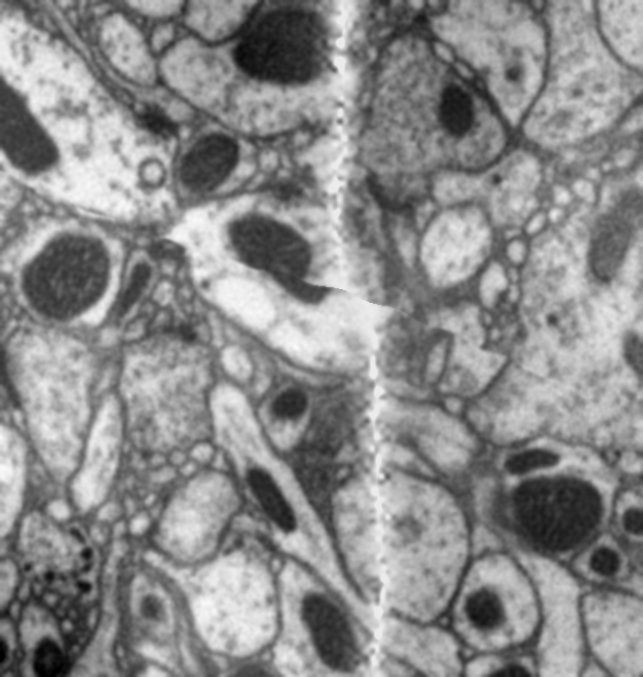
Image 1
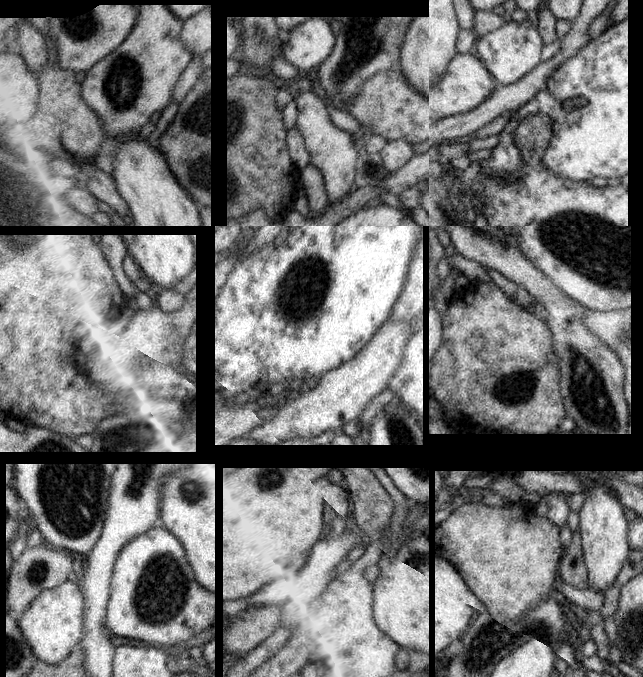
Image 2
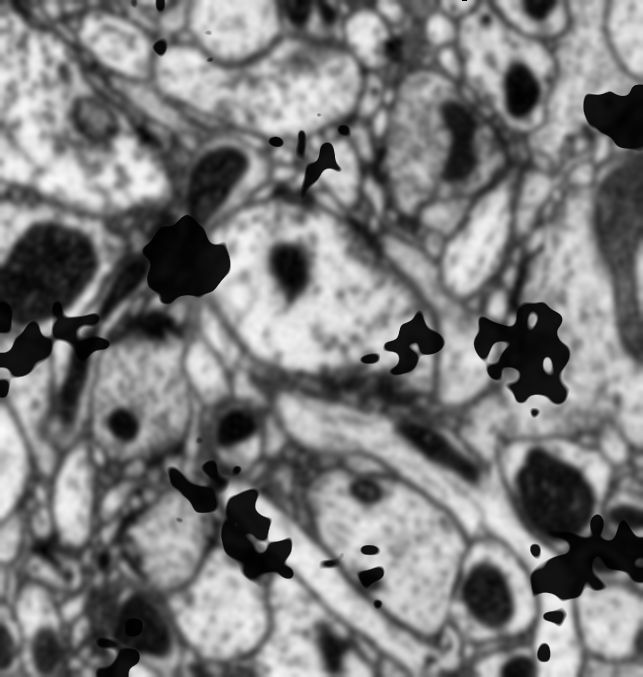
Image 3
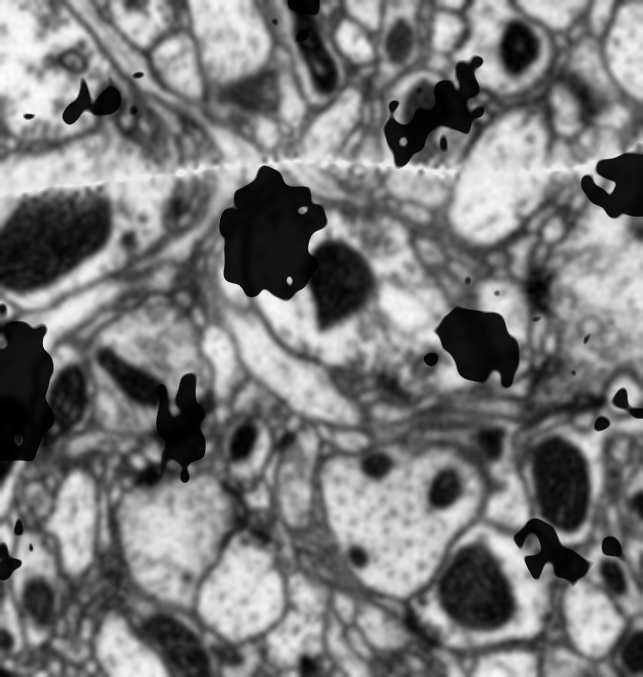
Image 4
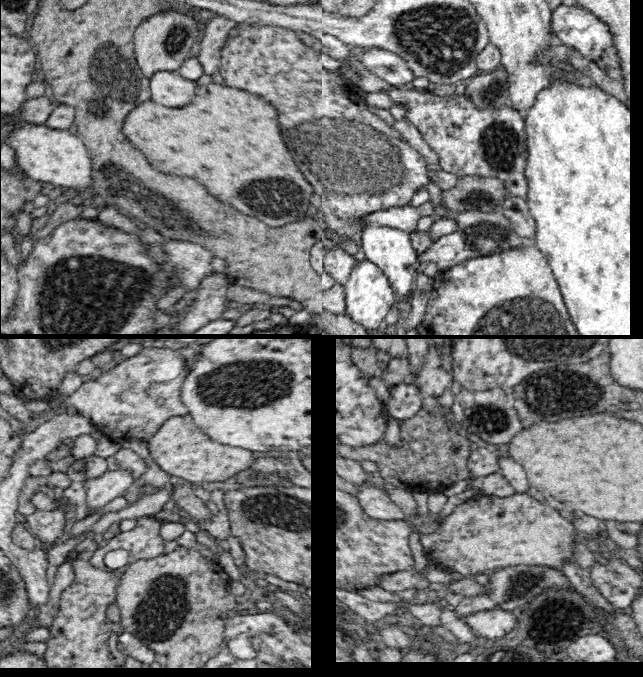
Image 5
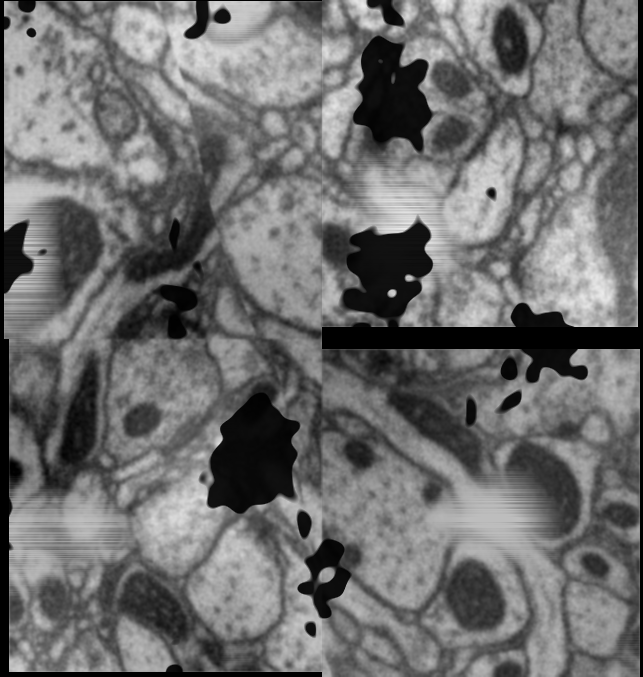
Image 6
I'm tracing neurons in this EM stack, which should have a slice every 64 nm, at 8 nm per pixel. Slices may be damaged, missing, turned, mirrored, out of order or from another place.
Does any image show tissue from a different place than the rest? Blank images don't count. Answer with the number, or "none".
5

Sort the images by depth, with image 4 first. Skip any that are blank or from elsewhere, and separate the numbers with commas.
4, 2, 6, 3, 1

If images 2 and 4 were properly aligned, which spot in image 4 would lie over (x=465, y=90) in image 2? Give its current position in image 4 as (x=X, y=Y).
(x=181, y=65)

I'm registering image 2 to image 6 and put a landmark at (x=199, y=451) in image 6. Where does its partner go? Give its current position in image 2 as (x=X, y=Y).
(x=473, y=485)

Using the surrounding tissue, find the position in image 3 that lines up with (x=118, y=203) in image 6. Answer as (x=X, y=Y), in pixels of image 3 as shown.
(x=110, y=215)

